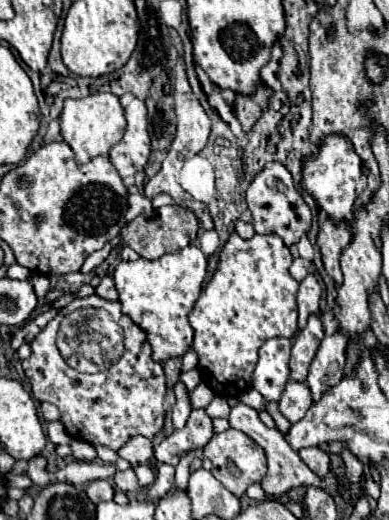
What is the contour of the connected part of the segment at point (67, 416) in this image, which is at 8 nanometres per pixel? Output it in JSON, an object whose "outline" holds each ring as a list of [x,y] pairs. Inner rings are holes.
{"outline":[[[96,294],[88,296],[88,298],[74,298],[68,306],[64,306],[60,310],[60,314],[50,320],[44,330],[40,334],[36,334],[36,338],[30,342],[32,346],[32,354],[28,360],[22,362],[22,370],[24,370],[24,376],[28,378],[30,386],[32,386],[32,396],[38,398],[38,400],[46,400],[46,402],[52,402],[58,410],[60,410],[60,422],[64,424],[68,436],[76,438],[76,440],[84,440],[92,446],[108,446],[112,450],[120,450],[132,436],[146,436],[146,438],[154,438],[162,428],[164,428],[164,420],[166,420],[166,408],[164,408],[164,396],[166,396],[166,376],[164,376],[164,370],[162,370],[162,364],[160,362],[154,362],[152,360],[152,348],[148,344],[148,338],[146,338],[146,332],[132,322],[130,316],[122,314],[120,310],[120,302],[110,302],[110,300],[104,300]],[[86,306],[92,306],[92,308],[104,308],[112,314],[112,318],[116,322],[122,324],[124,328],[124,354],[120,356],[120,360],[116,362],[116,366],[110,366],[106,372],[96,372],[96,374],[78,374],[74,368],[70,368],[64,358],[60,356],[58,348],[56,348],[56,332],[58,332],[58,326],[60,326],[60,320],[78,310],[78,308],[86,308]]]}

